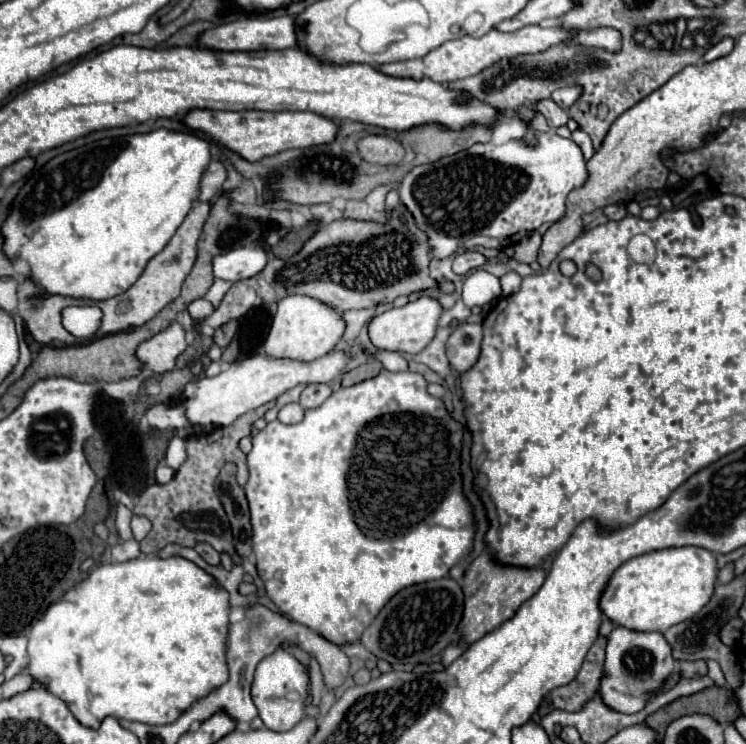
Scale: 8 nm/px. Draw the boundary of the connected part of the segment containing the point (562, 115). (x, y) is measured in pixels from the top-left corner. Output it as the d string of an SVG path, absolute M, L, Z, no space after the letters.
M542 99L534 107L536 107L536 111L540 111L546 117L546 121L548 121L550 127L560 127L560 125L568 123L568 111L564 111L562 107L558 107L552 99Z

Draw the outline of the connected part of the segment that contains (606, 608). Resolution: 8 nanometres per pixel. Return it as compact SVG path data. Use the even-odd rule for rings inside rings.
M670 547L670 549L650 551L650 553L644 553L626 561L614 571L606 591L602 593L600 607L616 625L628 627L632 631L664 633L668 627L678 625L690 619L692 615L696 615L710 601L714 585L716 585L716 573L718 573L716 557L704 547Z

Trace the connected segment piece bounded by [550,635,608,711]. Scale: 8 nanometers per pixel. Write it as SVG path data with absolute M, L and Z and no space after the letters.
M600 635L598 641L588 651L588 657L576 675L576 679L564 687L558 687L550 693L550 699L556 709L562 711L580 711L586 701L590 701L594 695L598 695L600 679L604 675L604 649L606 649L606 637Z

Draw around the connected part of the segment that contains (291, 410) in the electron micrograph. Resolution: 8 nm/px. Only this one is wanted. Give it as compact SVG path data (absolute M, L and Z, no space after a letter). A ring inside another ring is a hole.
M288 403L278 413L278 419L282 423L298 423L302 417L304 417L304 409L298 403Z

